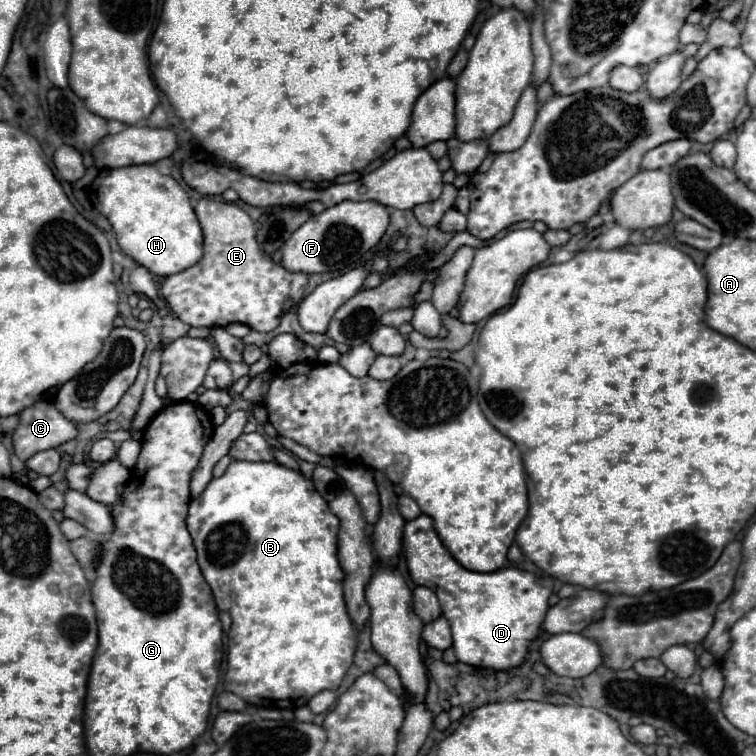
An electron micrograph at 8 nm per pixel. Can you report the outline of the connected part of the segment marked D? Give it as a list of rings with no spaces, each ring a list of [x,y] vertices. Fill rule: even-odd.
[[[420,515],[412,521],[406,521],[403,531],[402,547],[406,555],[406,565],[410,571],[410,577],[416,585],[428,587],[438,595],[442,615],[448,619],[452,627],[452,637],[456,637],[454,653],[458,661],[474,667],[486,667],[486,669],[510,669],[524,661],[530,641],[538,635],[538,621],[542,621],[542,613],[548,609],[548,597],[552,593],[552,581],[540,579],[534,573],[520,571],[516,567],[504,567],[496,573],[474,573],[458,565],[458,561],[446,551],[442,541],[438,539],[432,519],[428,515]],[[536,587],[540,587],[540,603],[536,595]]]

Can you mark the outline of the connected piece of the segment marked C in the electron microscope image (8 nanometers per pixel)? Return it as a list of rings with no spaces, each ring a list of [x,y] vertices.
[[[38,401],[20,413],[20,425],[14,431],[14,453],[26,461],[38,451],[58,447],[76,437],[76,425],[66,421],[48,401]]]

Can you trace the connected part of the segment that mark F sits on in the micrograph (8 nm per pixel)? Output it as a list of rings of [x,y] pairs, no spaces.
[[[342,201],[320,215],[312,215],[290,241],[282,245],[282,267],[290,273],[328,273],[342,271],[342,267],[360,261],[372,247],[376,247],[390,225],[388,209],[378,201]]]

